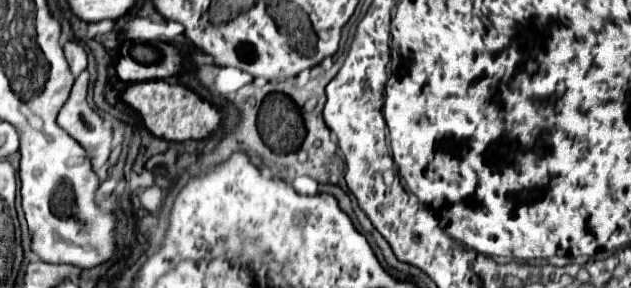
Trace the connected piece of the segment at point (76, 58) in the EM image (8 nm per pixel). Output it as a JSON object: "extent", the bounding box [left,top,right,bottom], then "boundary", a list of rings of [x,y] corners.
{"extent":[64,39,88,75],"boundary":[[[70,39],[64,43],[64,55],[66,59],[70,61],[70,69],[74,75],[78,75],[86,65],[88,65],[88,57],[86,57],[86,51],[84,47],[80,45],[80,41],[76,39]]]}

